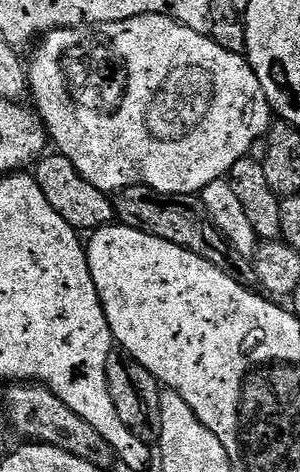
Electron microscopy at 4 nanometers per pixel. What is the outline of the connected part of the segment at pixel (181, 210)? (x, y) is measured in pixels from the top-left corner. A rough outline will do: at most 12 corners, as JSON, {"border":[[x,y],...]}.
{"border":[[126,187],[122,226],[181,245],[260,290],[254,262],[227,244],[199,195]]}

